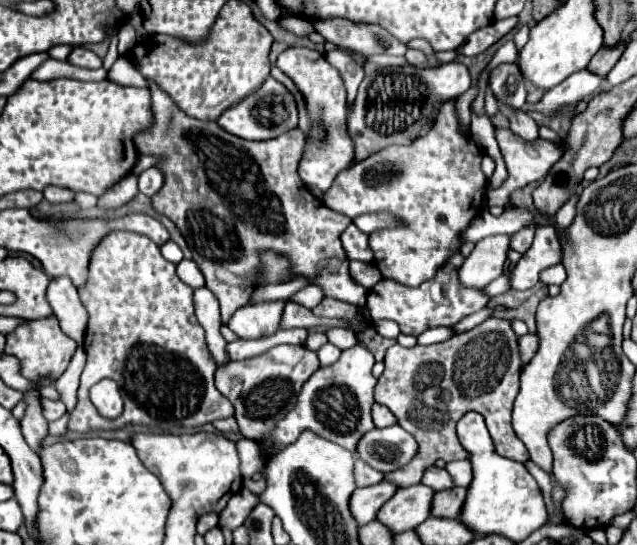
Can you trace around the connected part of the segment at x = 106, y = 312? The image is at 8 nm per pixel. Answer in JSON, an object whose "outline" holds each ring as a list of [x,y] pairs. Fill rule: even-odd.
{"outline":[[[111,232],[95,250],[93,250],[93,258],[91,258],[91,264],[89,264],[89,278],[87,278],[87,284],[83,288],[79,288],[79,296],[81,296],[81,302],[83,306],[87,308],[89,312],[89,324],[87,324],[87,330],[85,330],[85,340],[83,340],[83,348],[85,348],[85,354],[87,354],[87,364],[85,364],[85,370],[81,374],[81,384],[79,384],[79,390],[77,390],[77,406],[75,410],[71,412],[71,420],[69,420],[69,430],[75,430],[75,432],[89,432],[89,430],[113,430],[113,428],[123,428],[125,424],[147,424],[147,426],[159,426],[159,422],[163,424],[163,428],[195,428],[195,426],[201,426],[201,424],[207,424],[207,422],[215,422],[219,418],[229,418],[233,416],[233,406],[231,402],[227,402],[227,398],[223,398],[223,394],[219,394],[219,390],[215,388],[213,384],[213,374],[215,374],[215,360],[211,356],[211,352],[207,350],[207,344],[205,344],[205,330],[201,328],[201,324],[197,322],[195,318],[195,312],[193,312],[193,290],[183,284],[175,272],[175,264],[167,262],[159,250],[159,246],[149,240],[147,236],[143,234],[135,234],[135,232]],[[103,378],[111,378],[117,382],[119,386],[119,392],[121,392],[121,398],[123,398],[123,412],[109,420],[109,418],[103,418],[99,416],[97,408],[91,404],[89,400],[89,388],[93,384],[97,384],[99,380]]]}

